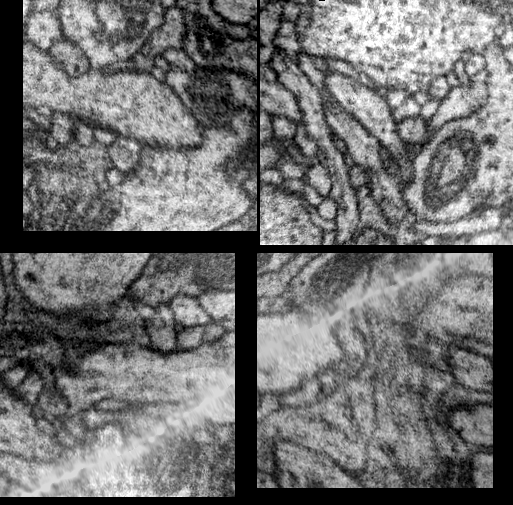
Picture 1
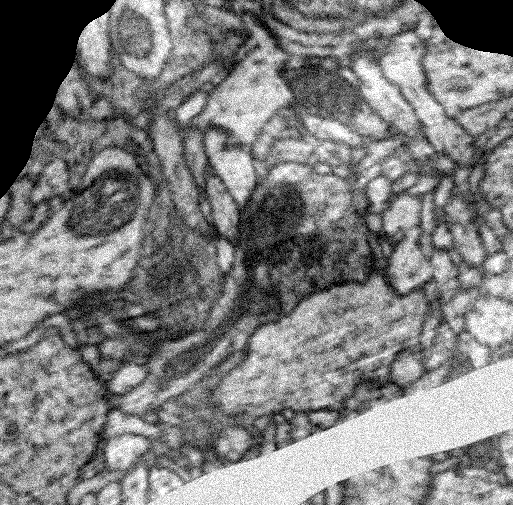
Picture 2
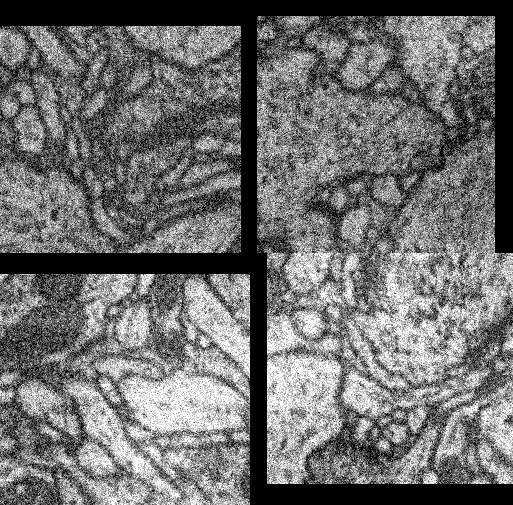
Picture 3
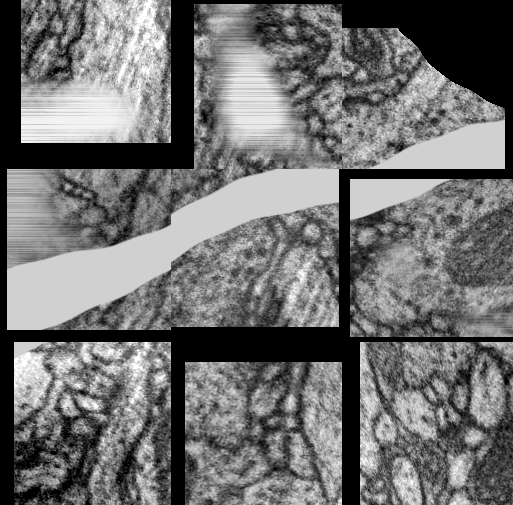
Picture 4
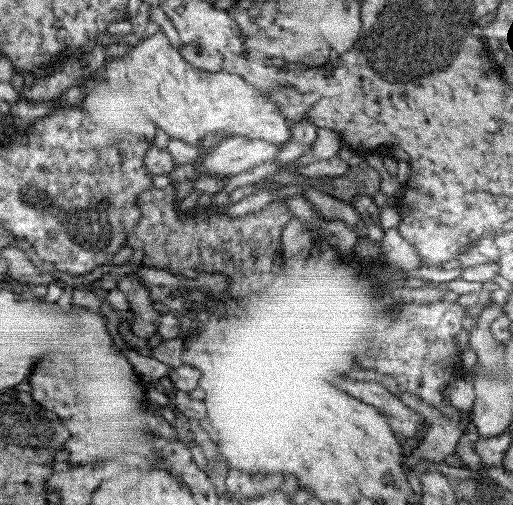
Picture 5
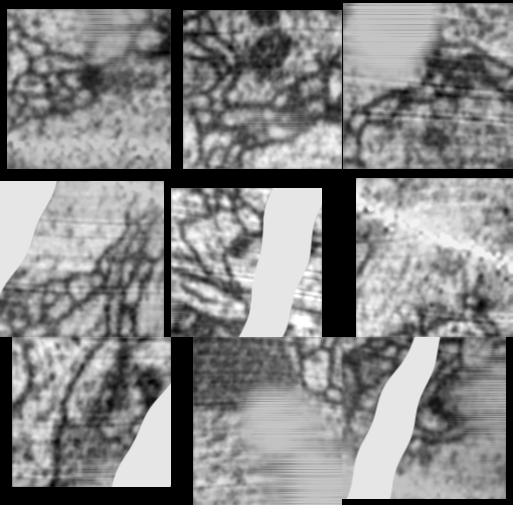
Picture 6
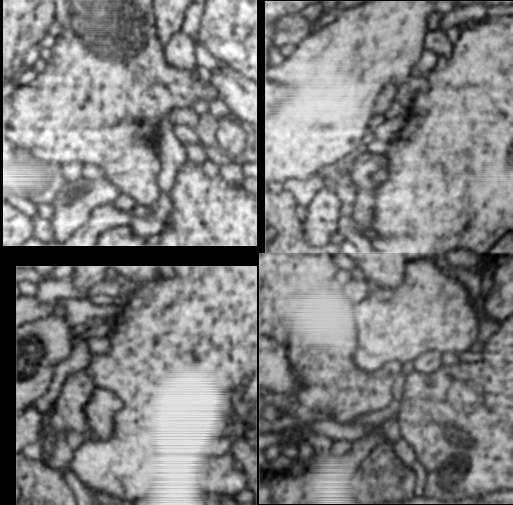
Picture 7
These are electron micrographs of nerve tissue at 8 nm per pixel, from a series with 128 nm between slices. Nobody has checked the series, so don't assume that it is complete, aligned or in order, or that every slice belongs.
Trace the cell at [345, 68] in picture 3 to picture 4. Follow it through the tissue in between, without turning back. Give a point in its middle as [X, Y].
[487, 403]

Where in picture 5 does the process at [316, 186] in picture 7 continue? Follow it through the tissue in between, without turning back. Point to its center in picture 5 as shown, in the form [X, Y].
[243, 487]

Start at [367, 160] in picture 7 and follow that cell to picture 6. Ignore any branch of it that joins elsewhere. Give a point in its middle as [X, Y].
[159, 234]

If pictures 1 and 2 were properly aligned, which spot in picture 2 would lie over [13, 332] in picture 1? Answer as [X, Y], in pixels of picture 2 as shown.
[153, 400]

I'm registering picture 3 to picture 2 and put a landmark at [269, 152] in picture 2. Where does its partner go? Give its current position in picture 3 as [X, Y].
[104, 362]

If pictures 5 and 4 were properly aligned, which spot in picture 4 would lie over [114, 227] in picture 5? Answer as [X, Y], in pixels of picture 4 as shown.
[190, 442]

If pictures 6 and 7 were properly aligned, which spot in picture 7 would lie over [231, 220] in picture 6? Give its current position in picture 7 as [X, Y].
[343, 289]

